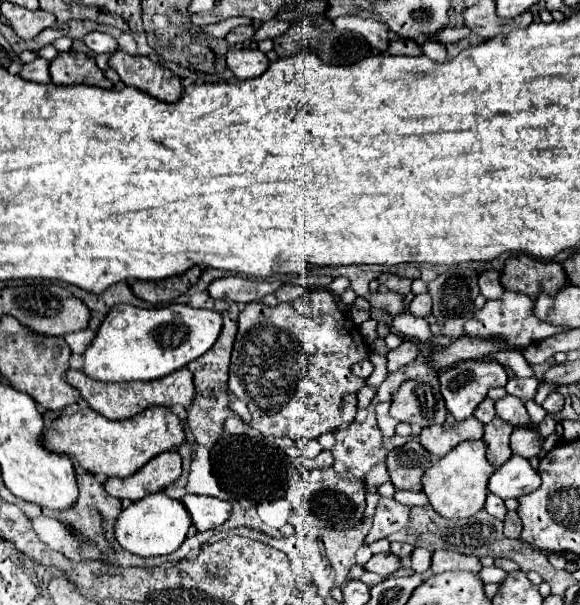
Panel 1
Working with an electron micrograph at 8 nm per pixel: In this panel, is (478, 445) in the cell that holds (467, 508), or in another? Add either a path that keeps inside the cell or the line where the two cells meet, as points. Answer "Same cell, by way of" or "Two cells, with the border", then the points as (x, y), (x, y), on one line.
Same cell, by way of (469, 492)

